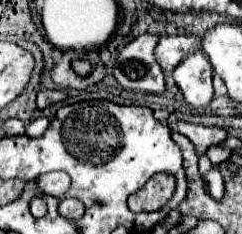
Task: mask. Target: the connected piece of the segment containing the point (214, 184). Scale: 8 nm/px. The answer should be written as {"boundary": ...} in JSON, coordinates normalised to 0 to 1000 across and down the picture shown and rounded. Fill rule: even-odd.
{"boundary":[[[884,722],[884,731],[851,739],[835,765],[860,782],[868,833],[876,833],[893,859],[909,859],[909,850],[926,842],[926,765],[917,765],[909,731],[901,731],[901,722]]]}

